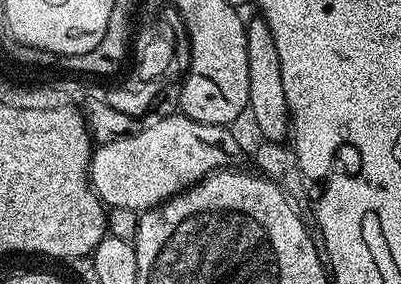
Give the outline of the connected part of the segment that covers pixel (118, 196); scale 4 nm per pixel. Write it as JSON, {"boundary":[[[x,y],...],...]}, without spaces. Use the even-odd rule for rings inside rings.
{"boundary":[[[181,111],[171,117],[159,116],[151,125],[135,128],[127,137],[115,141],[103,141],[90,154],[90,186],[101,199],[102,204],[114,208],[130,208],[137,211],[152,209],[169,197],[183,193],[185,189],[202,181],[216,169],[224,169],[235,164],[242,149],[234,138],[234,129],[224,125],[200,123],[185,117]]]}

